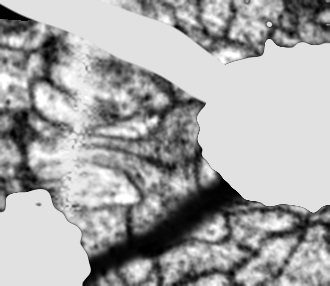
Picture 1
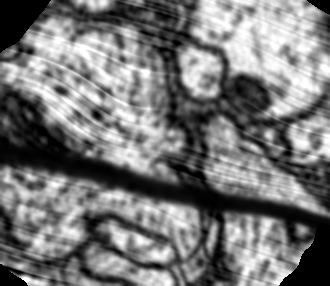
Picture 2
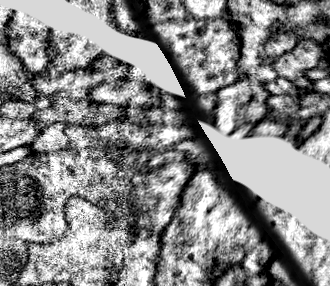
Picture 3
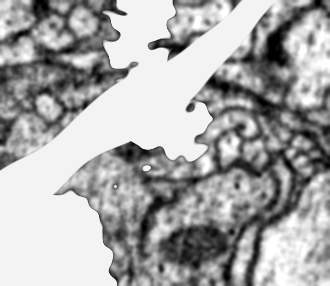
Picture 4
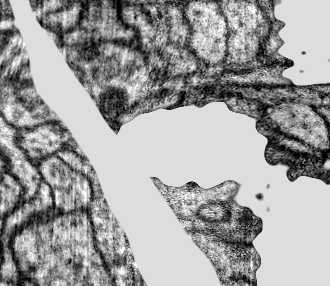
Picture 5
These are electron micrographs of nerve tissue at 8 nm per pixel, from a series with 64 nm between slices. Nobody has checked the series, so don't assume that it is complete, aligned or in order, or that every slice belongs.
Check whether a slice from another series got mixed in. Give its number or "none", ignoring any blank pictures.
2

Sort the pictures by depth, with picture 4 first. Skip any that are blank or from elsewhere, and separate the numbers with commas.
4, 1, 5, 3

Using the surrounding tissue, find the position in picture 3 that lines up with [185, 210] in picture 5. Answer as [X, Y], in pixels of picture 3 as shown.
[109, 209]

